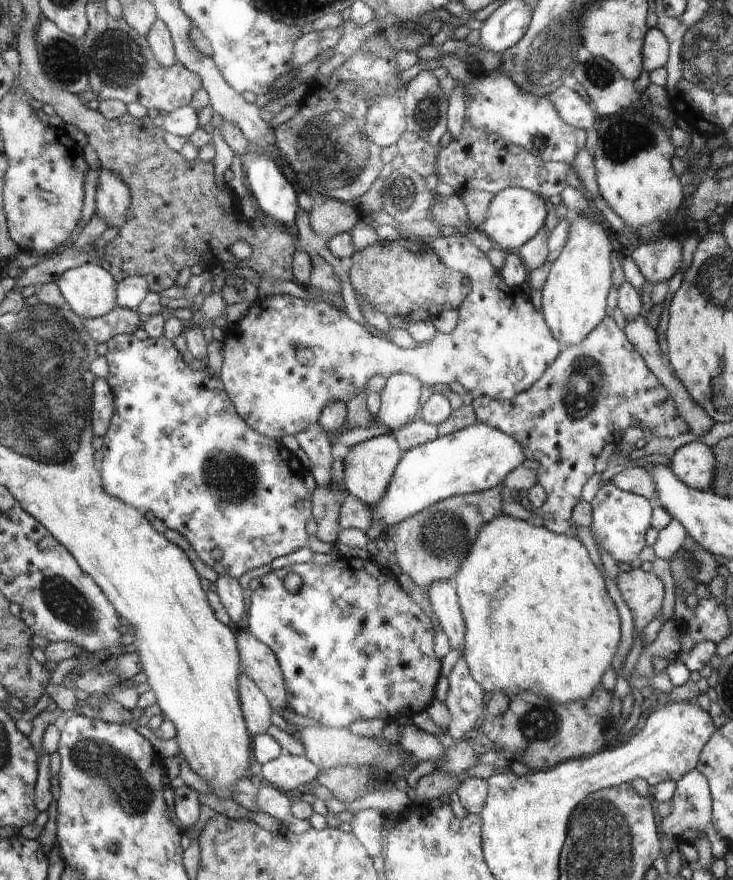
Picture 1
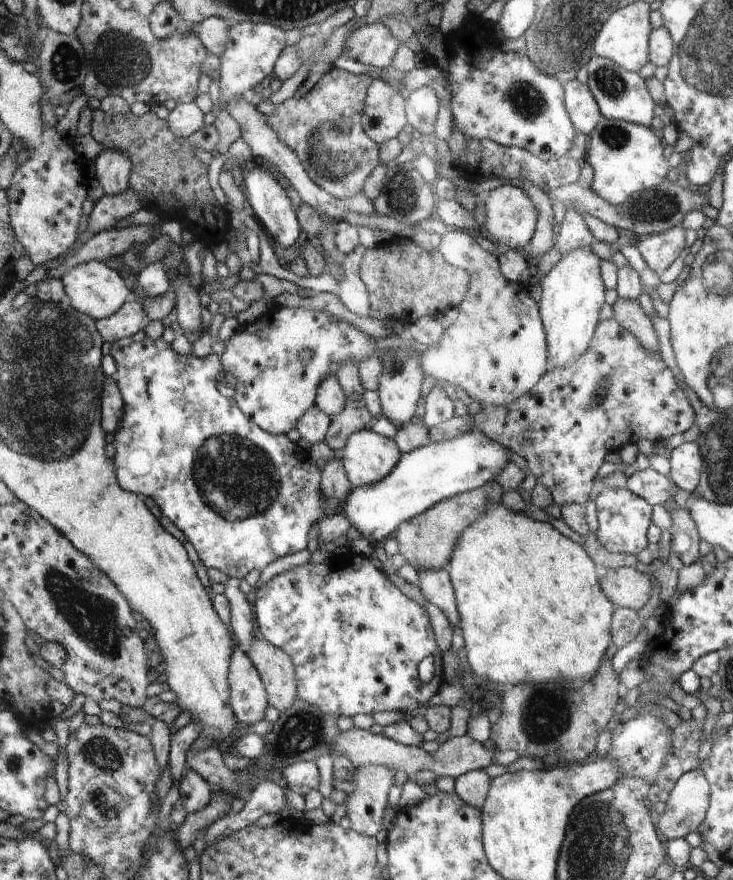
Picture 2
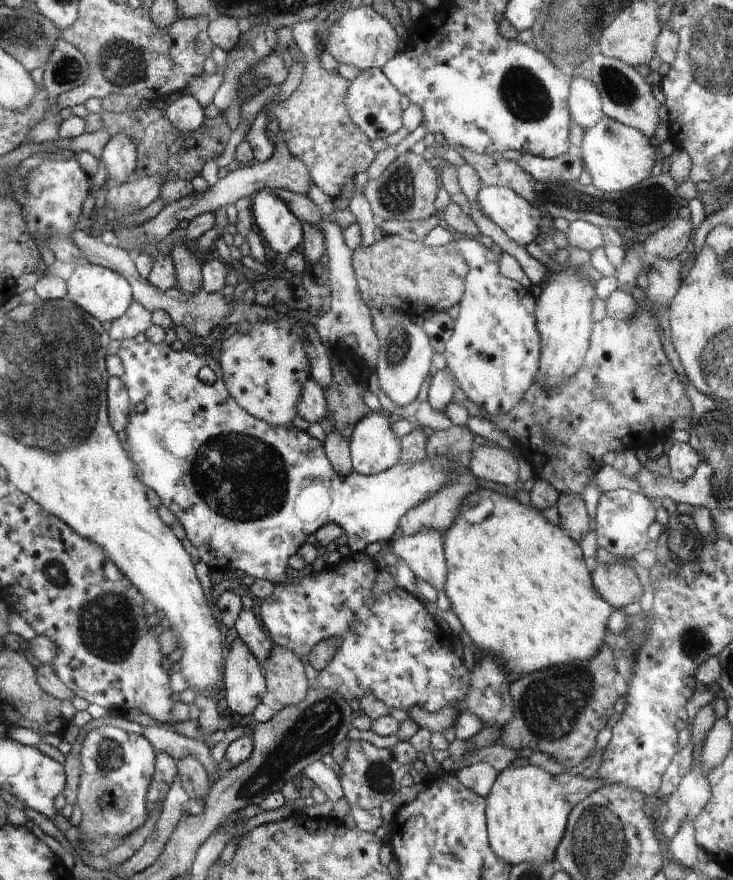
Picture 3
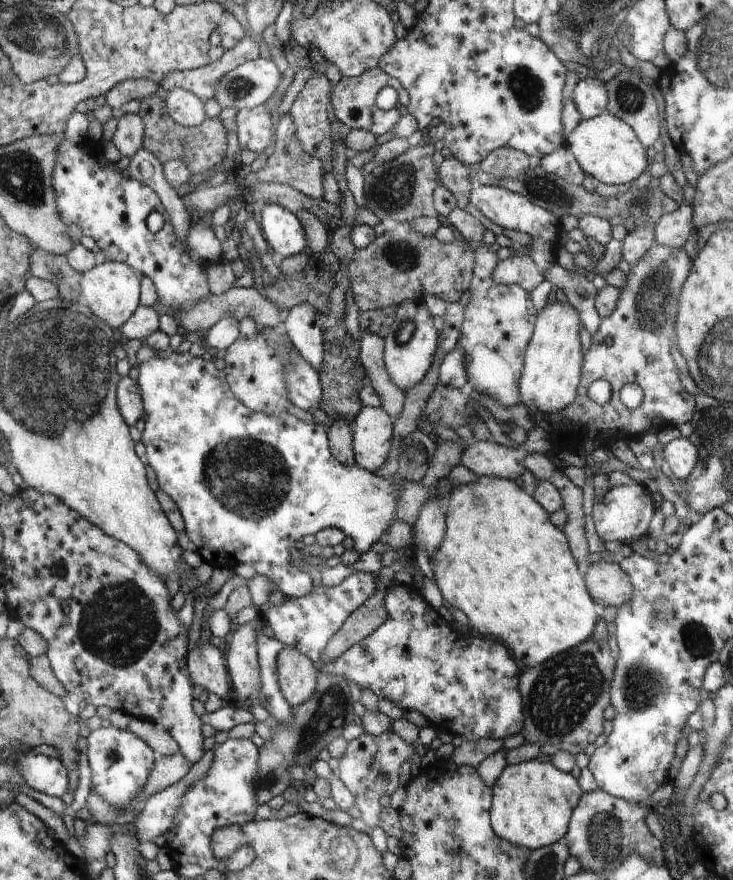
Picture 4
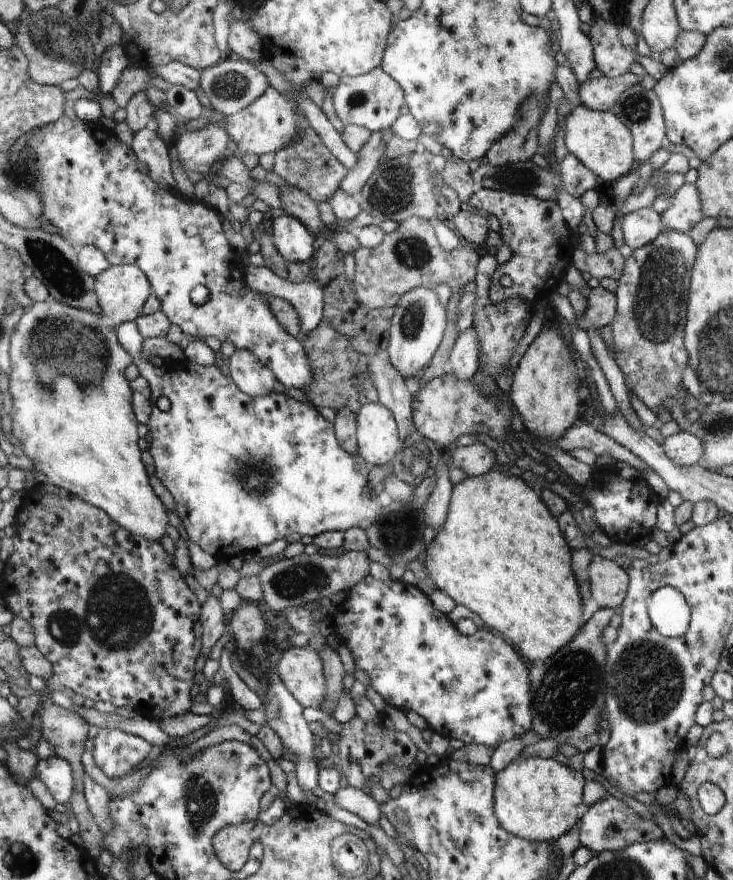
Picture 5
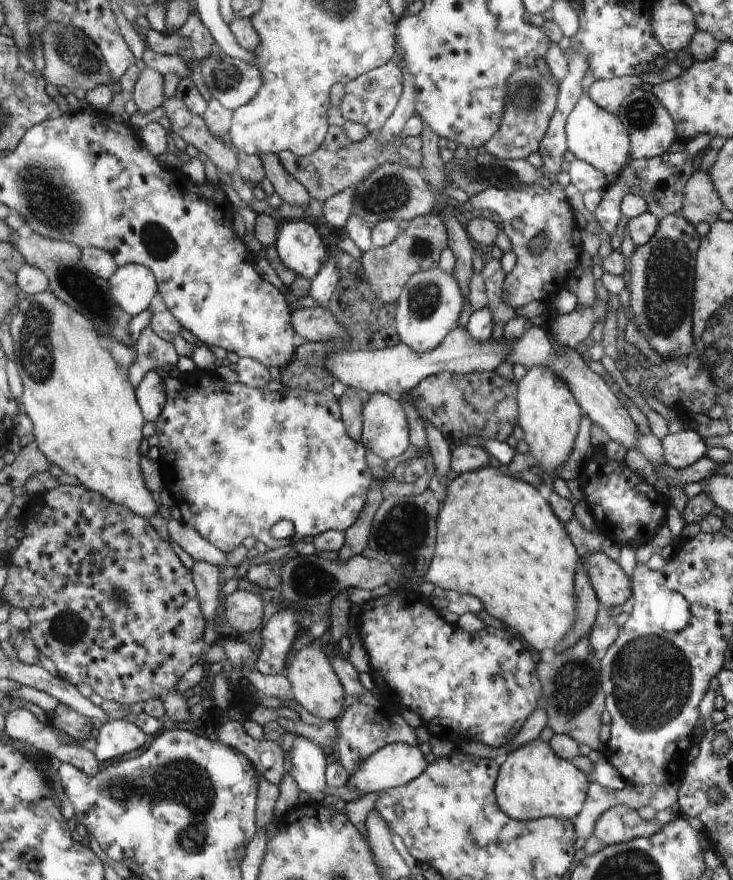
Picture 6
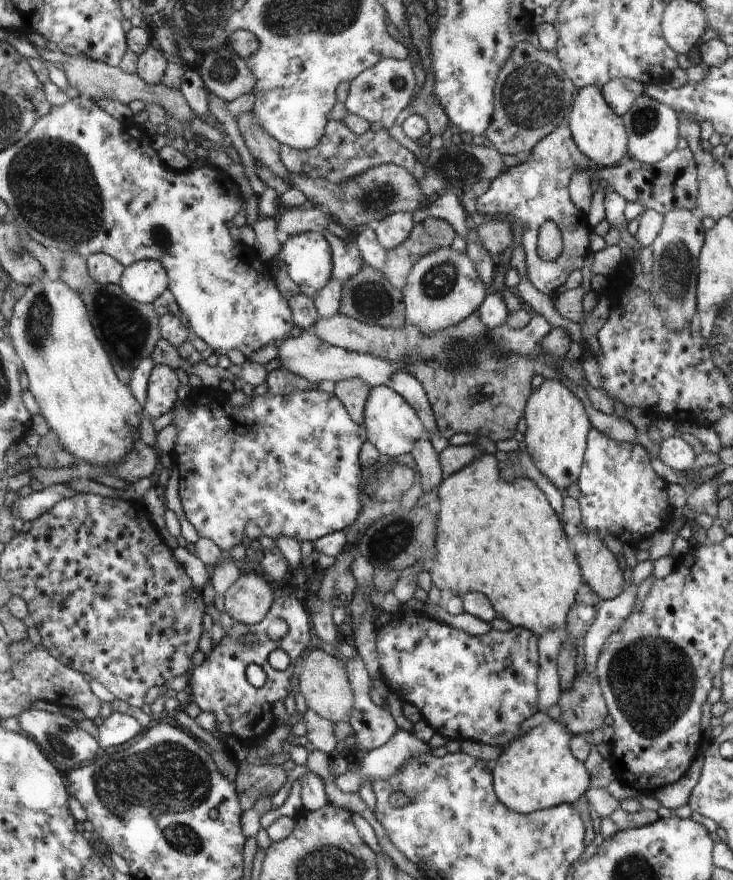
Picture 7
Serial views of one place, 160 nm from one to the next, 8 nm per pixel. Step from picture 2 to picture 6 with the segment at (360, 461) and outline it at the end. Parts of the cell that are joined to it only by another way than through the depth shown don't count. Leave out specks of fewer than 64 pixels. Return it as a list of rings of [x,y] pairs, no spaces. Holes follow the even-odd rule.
[[[378,393],[365,397],[361,442],[368,452],[386,462],[409,449],[406,412],[398,399]]]

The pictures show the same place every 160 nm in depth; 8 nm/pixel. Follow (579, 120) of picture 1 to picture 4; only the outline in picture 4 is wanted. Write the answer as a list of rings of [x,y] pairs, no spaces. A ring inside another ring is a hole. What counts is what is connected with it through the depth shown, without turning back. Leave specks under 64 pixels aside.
[[[588,76],[576,84],[572,100],[584,119],[594,118],[607,110],[607,90],[604,78]]]

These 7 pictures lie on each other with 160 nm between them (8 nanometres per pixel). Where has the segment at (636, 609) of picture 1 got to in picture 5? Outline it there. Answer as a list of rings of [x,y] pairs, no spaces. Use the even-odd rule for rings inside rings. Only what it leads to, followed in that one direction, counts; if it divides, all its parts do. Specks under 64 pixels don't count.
[[[593,556],[589,566],[591,597],[600,609],[614,609],[622,604],[629,590],[628,575],[613,560]]]

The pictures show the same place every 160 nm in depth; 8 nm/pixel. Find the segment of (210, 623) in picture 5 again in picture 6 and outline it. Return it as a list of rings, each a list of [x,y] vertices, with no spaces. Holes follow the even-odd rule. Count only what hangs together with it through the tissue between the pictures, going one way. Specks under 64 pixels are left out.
[[[196,561],[191,567],[194,582],[197,583],[198,594],[201,597],[203,614],[207,622],[214,622],[218,607],[218,592],[221,589],[221,568],[216,565]]]

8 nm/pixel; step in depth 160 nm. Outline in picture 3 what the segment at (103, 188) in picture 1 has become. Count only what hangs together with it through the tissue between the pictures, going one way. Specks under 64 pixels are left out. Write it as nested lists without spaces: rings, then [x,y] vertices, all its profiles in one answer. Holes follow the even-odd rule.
[[[126,131],[112,135],[103,148],[101,158],[110,182],[124,183],[137,165],[137,144]]]

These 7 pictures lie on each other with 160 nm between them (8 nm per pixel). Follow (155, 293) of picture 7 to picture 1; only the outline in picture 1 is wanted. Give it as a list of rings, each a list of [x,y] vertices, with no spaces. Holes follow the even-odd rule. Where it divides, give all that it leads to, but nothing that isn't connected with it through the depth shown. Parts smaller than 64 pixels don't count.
[[[98,263],[68,269],[57,285],[67,306],[84,320],[104,317],[118,307],[117,279]]]

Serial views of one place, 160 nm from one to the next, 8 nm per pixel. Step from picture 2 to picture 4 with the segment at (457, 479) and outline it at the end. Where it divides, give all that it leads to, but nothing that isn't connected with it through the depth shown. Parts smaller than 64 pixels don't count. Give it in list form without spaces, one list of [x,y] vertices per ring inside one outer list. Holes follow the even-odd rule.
[[[170,348],[164,352],[156,353],[156,358],[142,362],[139,365],[138,384],[142,390],[143,402],[146,408],[145,418],[138,430],[138,437],[144,443],[146,448],[146,460],[148,466],[151,466],[156,472],[158,486],[176,503],[178,510],[181,512],[184,528],[188,538],[196,544],[195,552],[200,556],[204,565],[210,565],[212,568],[230,568],[238,564],[253,564],[259,575],[267,576],[273,583],[278,585],[279,590],[289,598],[302,598],[310,594],[312,587],[315,586],[317,578],[311,574],[299,569],[298,566],[290,564],[288,558],[288,548],[296,542],[302,540],[306,534],[320,533],[324,529],[341,530],[345,536],[350,536],[355,542],[355,549],[360,553],[369,550],[372,544],[383,540],[388,528],[396,520],[397,500],[401,496],[401,490],[406,484],[397,473],[394,477],[386,479],[363,469],[357,464],[353,467],[347,467],[342,464],[338,458],[334,457],[329,446],[328,430],[324,425],[315,421],[306,422],[298,419],[296,416],[284,411],[279,416],[262,414],[250,410],[238,397],[233,393],[229,383],[226,380],[225,371],[218,370],[215,361],[206,360],[192,353],[170,352]]]

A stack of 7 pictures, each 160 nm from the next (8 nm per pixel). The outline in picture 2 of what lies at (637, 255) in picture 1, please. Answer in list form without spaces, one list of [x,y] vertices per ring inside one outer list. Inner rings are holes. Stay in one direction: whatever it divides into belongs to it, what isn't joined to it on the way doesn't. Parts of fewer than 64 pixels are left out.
[[[680,224],[661,233],[638,237],[635,243],[646,264],[661,274],[686,248],[684,232]]]

